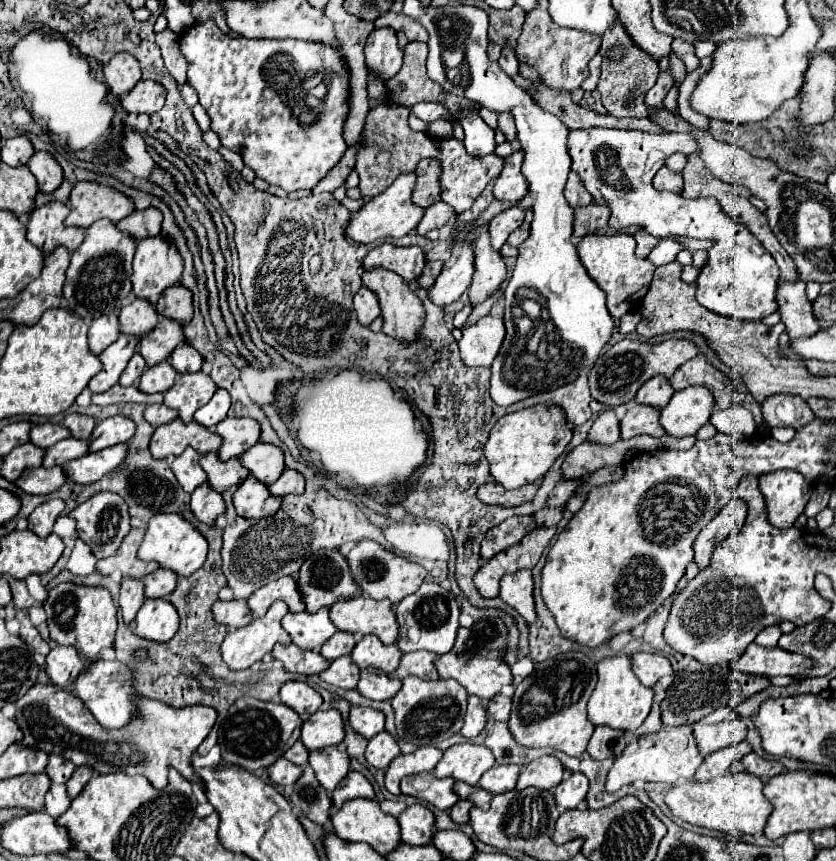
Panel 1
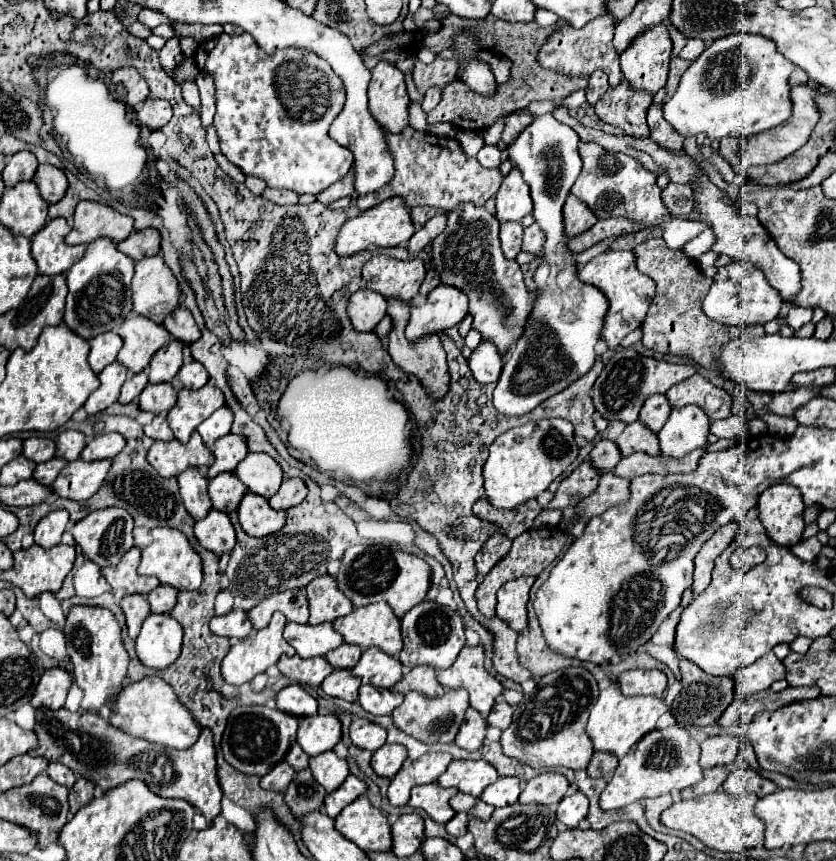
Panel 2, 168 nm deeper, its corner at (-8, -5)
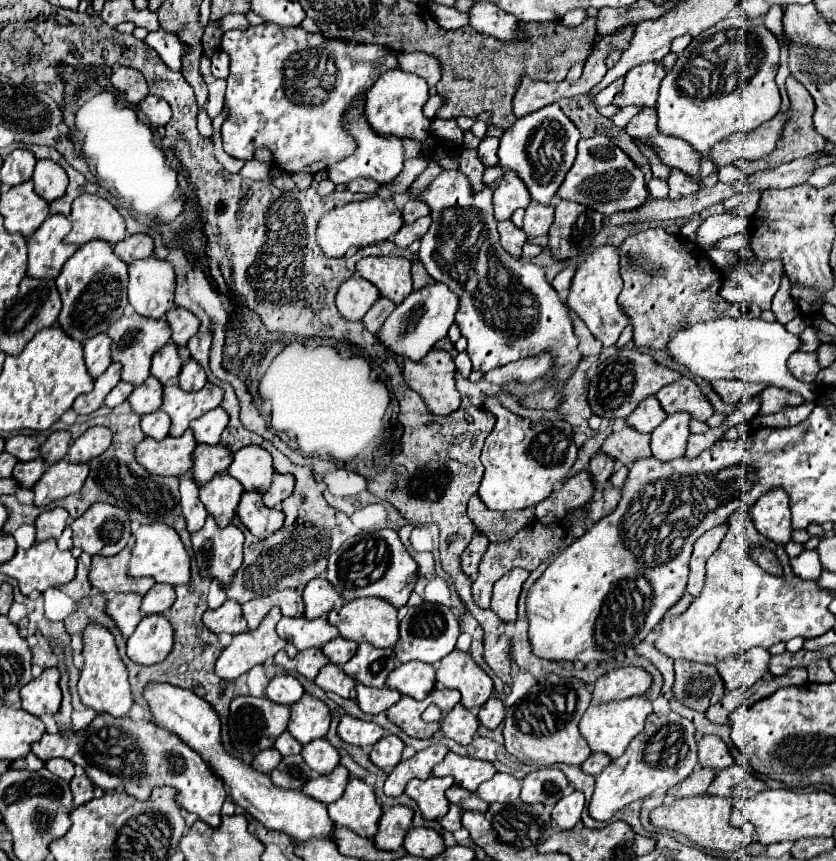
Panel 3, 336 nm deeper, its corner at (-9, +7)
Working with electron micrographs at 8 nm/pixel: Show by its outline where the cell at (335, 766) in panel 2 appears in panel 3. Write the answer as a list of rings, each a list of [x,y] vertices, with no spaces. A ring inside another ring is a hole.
[[[319,738],[319,740],[305,744],[301,756],[319,774],[333,772],[333,768],[339,764],[339,752],[325,738]]]

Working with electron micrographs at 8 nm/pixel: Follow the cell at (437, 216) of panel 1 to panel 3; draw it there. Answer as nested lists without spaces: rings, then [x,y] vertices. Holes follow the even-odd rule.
[[[423,216],[421,220],[413,222],[413,224],[405,224],[397,234],[395,234],[395,244],[401,246],[401,248],[407,248],[411,246],[415,240],[421,240],[421,236],[427,232],[431,224],[431,216]]]

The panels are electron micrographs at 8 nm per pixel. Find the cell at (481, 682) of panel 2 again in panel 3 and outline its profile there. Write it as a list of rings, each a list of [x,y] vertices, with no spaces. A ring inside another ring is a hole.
[[[453,650],[439,662],[437,680],[447,688],[457,688],[465,708],[483,706],[493,690],[493,680],[481,666],[477,666],[471,654],[463,650]]]

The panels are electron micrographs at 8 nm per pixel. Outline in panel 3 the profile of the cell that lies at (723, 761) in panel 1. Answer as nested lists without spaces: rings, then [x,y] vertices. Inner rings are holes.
[[[695,768],[695,772],[691,776],[687,776],[681,784],[677,784],[671,794],[677,796],[677,798],[683,798],[683,796],[697,796],[697,794],[705,794],[709,784],[713,782],[715,778],[715,772],[713,768]]]

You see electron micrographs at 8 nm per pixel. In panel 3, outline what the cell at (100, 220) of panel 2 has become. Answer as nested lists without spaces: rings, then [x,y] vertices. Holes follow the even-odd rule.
[[[81,194],[73,202],[73,210],[69,218],[73,222],[73,228],[65,236],[65,240],[77,246],[95,238],[117,244],[127,236],[123,216],[109,200],[101,196]]]

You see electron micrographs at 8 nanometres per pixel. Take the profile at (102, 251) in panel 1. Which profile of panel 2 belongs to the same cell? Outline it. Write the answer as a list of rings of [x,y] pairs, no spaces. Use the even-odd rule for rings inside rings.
[[[108,238],[94,240],[80,262],[76,262],[66,272],[68,296],[66,296],[66,312],[64,324],[84,340],[92,340],[98,334],[114,332],[120,328],[124,318],[132,312],[130,300],[130,282],[132,282],[134,262],[128,260],[122,252],[118,252],[116,244]]]

